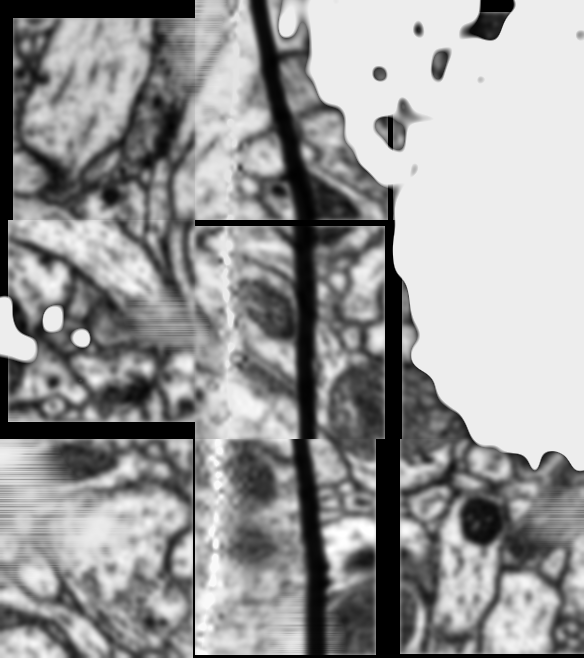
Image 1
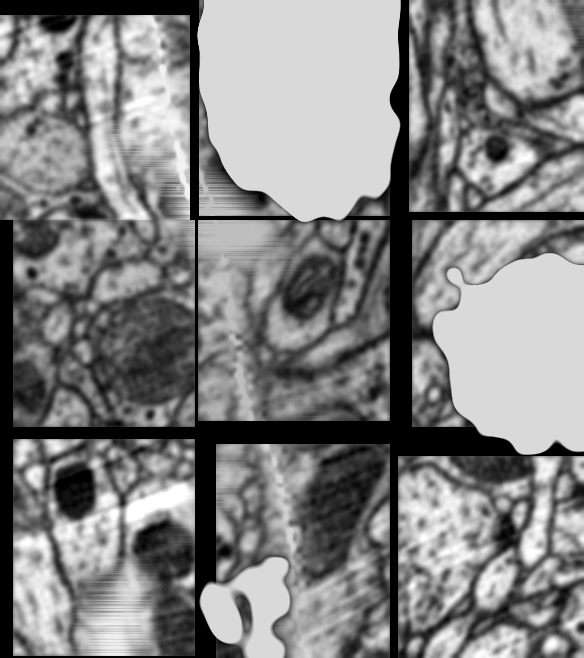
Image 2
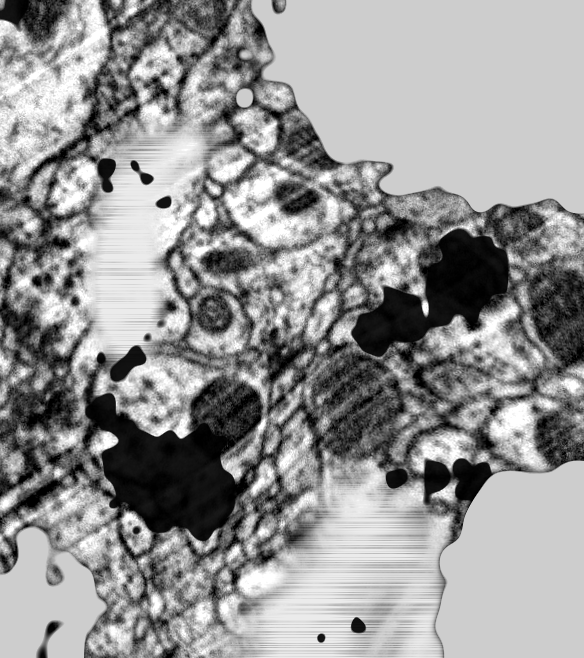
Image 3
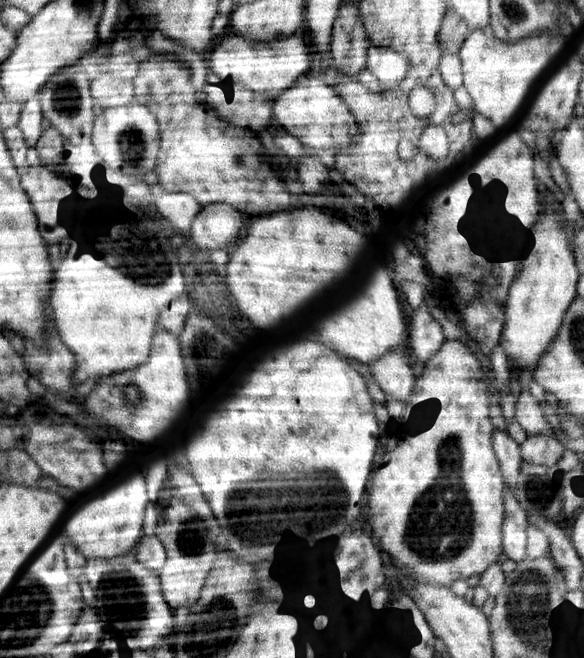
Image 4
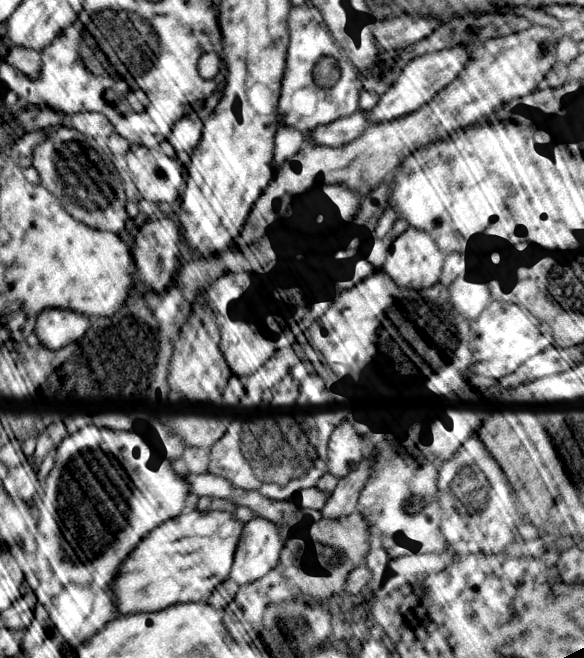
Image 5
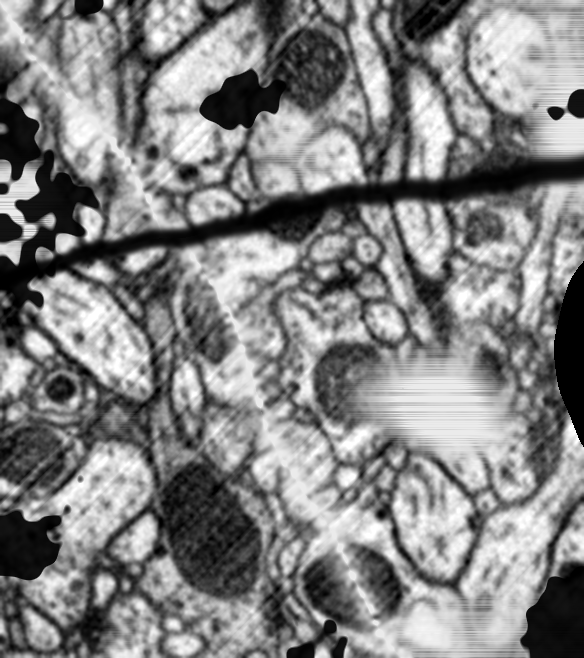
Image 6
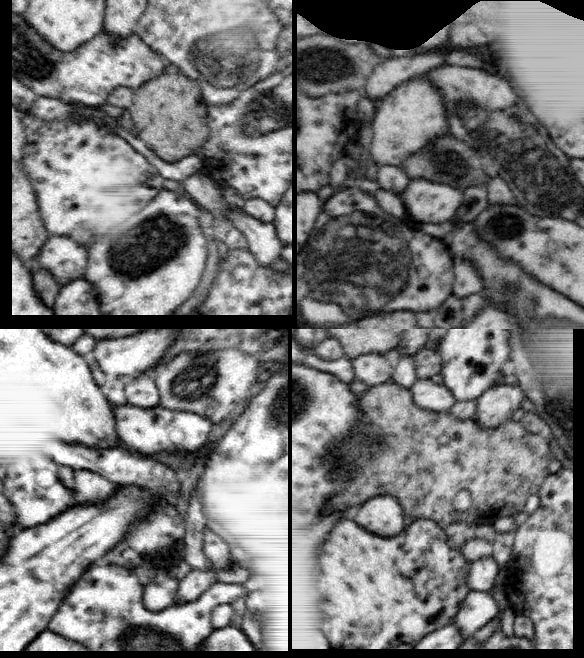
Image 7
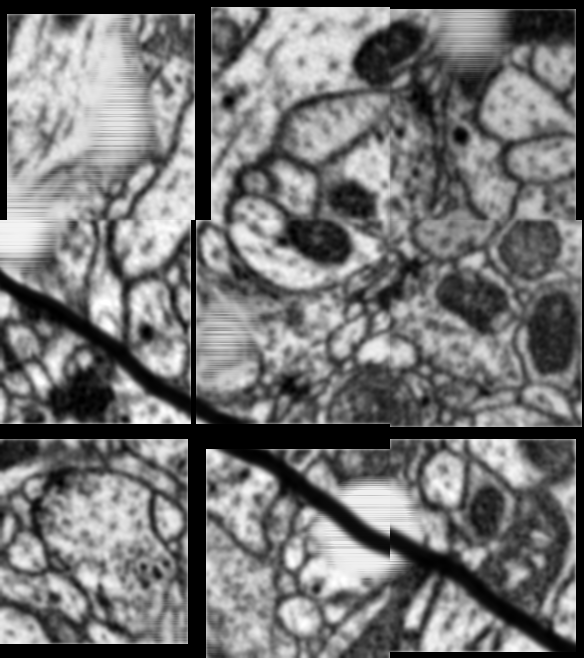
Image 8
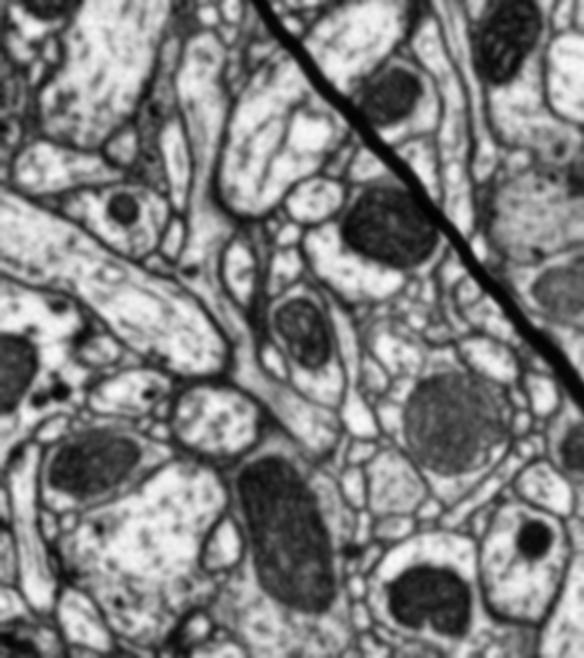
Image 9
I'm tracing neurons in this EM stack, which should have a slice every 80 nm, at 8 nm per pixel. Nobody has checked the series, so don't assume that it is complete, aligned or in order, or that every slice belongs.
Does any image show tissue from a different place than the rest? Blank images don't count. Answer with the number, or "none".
4

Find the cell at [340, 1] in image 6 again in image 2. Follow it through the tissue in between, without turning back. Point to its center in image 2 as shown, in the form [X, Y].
[98, 56]

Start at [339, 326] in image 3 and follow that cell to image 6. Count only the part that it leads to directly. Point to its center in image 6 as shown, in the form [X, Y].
[388, 324]

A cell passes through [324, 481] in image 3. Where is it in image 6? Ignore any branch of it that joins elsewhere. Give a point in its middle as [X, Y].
[359, 397]

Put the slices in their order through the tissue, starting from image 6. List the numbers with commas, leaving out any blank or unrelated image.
6, 5, 9, 2, 1, 7, 8, 3

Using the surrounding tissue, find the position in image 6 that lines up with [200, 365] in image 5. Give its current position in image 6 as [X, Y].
[224, 428]

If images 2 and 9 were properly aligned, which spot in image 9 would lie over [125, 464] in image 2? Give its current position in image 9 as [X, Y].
[478, 522]

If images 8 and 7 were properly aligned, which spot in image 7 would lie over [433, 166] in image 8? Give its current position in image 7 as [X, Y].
[90, 119]

